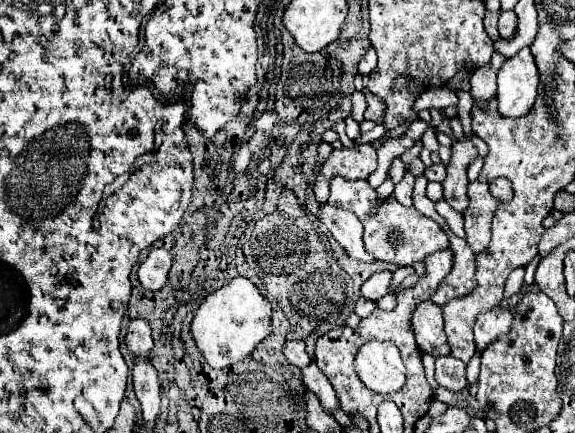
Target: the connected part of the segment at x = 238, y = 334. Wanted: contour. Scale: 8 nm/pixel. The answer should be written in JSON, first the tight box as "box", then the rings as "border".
{"box":[190,277,272,369],"border":[[[236,277],[200,303],[190,331],[212,369],[230,369],[234,363],[250,357],[258,343],[272,333],[272,305],[250,279]]]}

